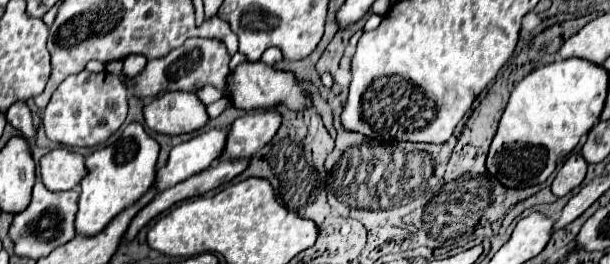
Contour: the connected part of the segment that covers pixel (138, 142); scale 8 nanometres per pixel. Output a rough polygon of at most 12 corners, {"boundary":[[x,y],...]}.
{"boundary":[[140,123],[86,157],[76,233],[94,237],[154,183]]}

